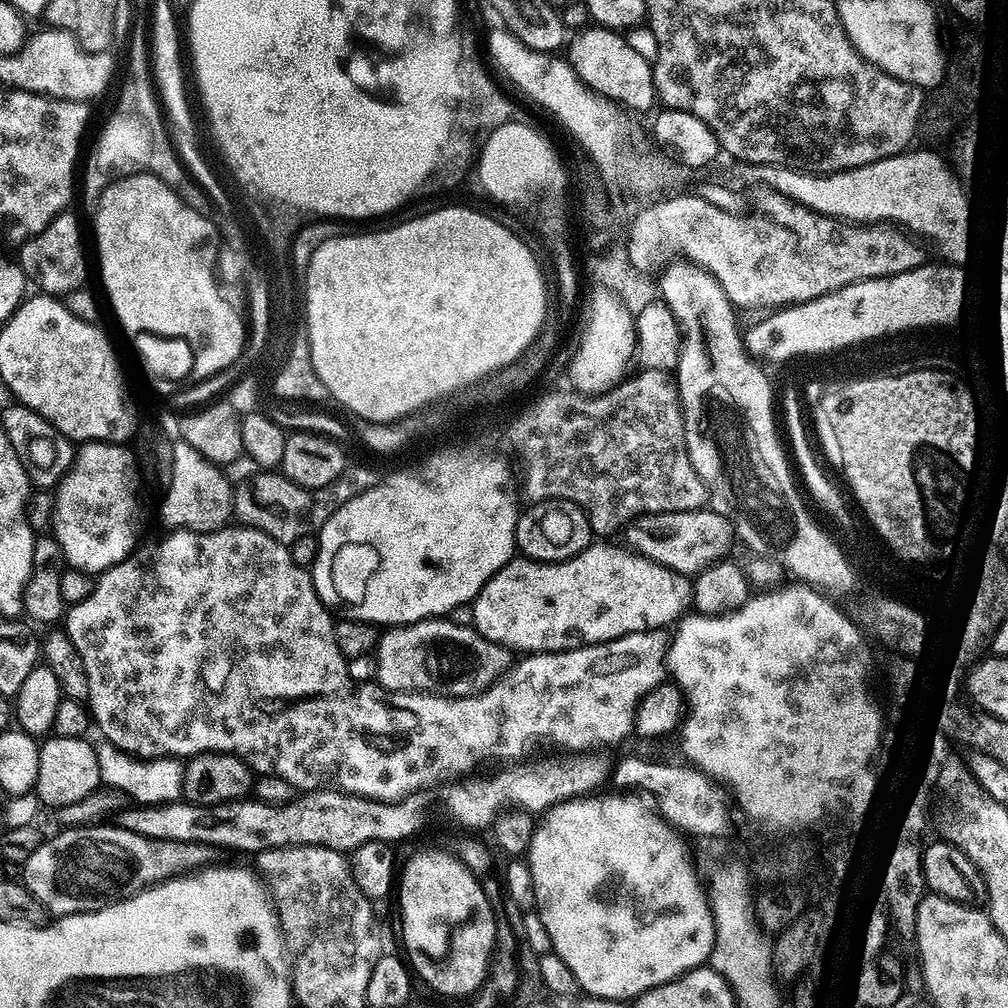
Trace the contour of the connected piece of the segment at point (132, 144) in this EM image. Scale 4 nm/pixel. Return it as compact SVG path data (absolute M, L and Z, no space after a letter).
M147 31L136 32L132 36L132 45L128 48L128 81L120 88L116 109L105 122L104 129L88 156L88 165L85 168L83 165L82 176L83 172L84 192L93 198L103 195L104 189L113 180L122 180L125 176L137 176L145 172L169 184L194 210L205 214L213 211L212 201L186 171L169 135L169 125L153 83Z

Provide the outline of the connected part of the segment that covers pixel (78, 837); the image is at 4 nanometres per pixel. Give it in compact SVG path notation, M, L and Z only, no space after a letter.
M101 822L95 826L83 828L65 828L57 831L57 836L45 839L30 854L30 858L22 865L24 877L22 883L29 894L44 908L49 917L73 916L79 912L97 912L107 904L115 904L118 900L127 900L151 888L154 884L162 884L173 876L197 871L209 863L210 849L206 844L186 844L146 838L142 834L134 834L130 830L111 823Z

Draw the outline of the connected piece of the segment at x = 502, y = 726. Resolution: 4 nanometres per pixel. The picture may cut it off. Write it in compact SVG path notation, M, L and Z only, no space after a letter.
M225 526L225 527L223 527L223 528L219 528L219 530L218 530L218 531L217 531L217 532L186 532L186 531L183 531L183 530L172 530L172 531L169 531L169 532L168 532L168 533L167 533L167 534L164 534L164 535L168 535L168 536L164 536L164 537L162 537L162 538L161 538L161 540L152 540L152 541L150 541L150 542L149 542L149 544L144 544L144 543L141 543L141 544L140 544L140 545L139 545L139 547L137 547L137 549L136 549L136 551L135 551L135 552L131 552L131 553L130 553L130 554L129 554L129 556L128 556L128 557L127 557L127 558L126 558L126 559L124 559L124 560L123 560L123 561L122 561L122 562L118 562L118 563L117 563L117 564L115 564L115 565L114 565L114 566L113 566L113 567L112 567L112 568L107 568L107 569L106 569L106 570L105 570L105 571L104 571L104 572L101 572L101 573L99 573L99 575L97 575L97 576L96 576L96 577L95 577L95 580L96 580L96 585L94 585L94 586L93 586L93 588L92 588L92 589L90 589L90 590L89 590L89 592L88 592L88 596L84 596L84 597L82 597L82 598L81 598L81 600L80 600L80 601L78 601L78 602L77 602L77 604L76 604L76 605L74 605L74 606L73 606L73 608L72 608L72 605L71 605L71 607L69 607L69 608L68 608L68 609L67 609L67 612L66 612L66 615L65 615L65 616L64 616L64 617L63 617L63 620L62 620L62 631L63 631L63 632L64 632L64 633L66 633L66 634L67 634L67 635L68 635L68 638L69 638L69 640L70 640L70 642L71 642L71 643L72 643L72 646L73 646L73 648L74 648L74 650L75 650L75 651L76 651L76 656L77 656L77 658L78 658L78 659L80 659L80 665L81 665L81 666L83 666L83 667L84 667L84 673L85 673L85 674L86 674L86 682L87 682L87 683L88 683L88 698L87 698L87 701L86 701L86 708L87 708L87 707L88 707L88 708L89 708L89 709L88 709L88 708L87 708L87 711L88 711L88 712L89 712L89 713L90 713L90 716L91 716L91 712L90 712L90 711L92 711L92 716L93 716L93 718L94 718L94 719L96 719L96 724L97 724L97 726L98 726L98 727L100 727L100 729L98 729L98 732L99 732L99 735L102 735L102 736L104 736L104 737L105 737L105 738L106 738L106 739L108 739L108 741L109 741L109 742L111 742L111 743L112 743L112 744L113 744L113 745L114 745L114 746L118 746L118 750L122 750L122 751L123 751L123 752L128 752L128 753L130 753L130 754L131 754L131 755L132 755L132 756L134 756L134 757L137 757L137 758L139 758L139 759L142 759L142 760L163 760L163 759L165 759L165 758L191 758L191 757L193 757L193 756L200 756L200 755L201 755L201 754L203 754L203 752L229 752L229 753L230 753L230 755L232 755L232 756L236 756L236 757L238 757L238 759L240 759L240 760L244 760L244 761L245 761L245 762L247 762L247 763L248 763L248 767L249 767L249 768L251 768L251 769L252 769L252 771L253 771L253 773L256 773L256 774L259 774L259 775L260 775L260 776L277 776L277 777L278 777L278 778L286 778L286 779L287 779L287 780L289 780L289 782L291 782L291 784L292 784L292 785L293 785L293 786L294 786L294 787L296 787L296 788L297 788L297 789L298 789L298 790L299 790L299 791L300 791L300 792L301 792L301 793L304 793L304 794L307 794L307 793L310 793L310 792L314 792L314 791L317 791L317 790L332 790L332 789L336 789L336 790L339 790L339 791L342 791L342 792L346 792L346 793L348 793L348 795L350 795L350 796L365 796L365 797L366 797L366 799L368 799L368 800L382 800L382 801L393 801L393 802L397 802L397 801L401 801L401 800L404 800L404 799L405 799L405 798L407 798L407 796L410 796L410 795L414 795L414 794L416 794L416 793L423 793L423 792L424 792L424 791L425 791L425 790L429 790L429 789L428 789L428 788L432 788L432 787L434 787L434 786L435 786L435 784L440 784L440 783L442 783L442 782L443 782L443 780L450 780L450 781L448 781L448 782L452 782L452 781L455 781L455 780L456 780L456 779L457 779L457 778L464 778L464 777L467 777L467 776L468 776L468 775L469 775L469 773L471 773L471 772L472 772L472 771L470 771L470 770L471 770L471 768L472 768L472 767L474 767L474 766L475 766L475 764L476 764L476 763L478 763L478 762L479 762L479 760L516 760L516 761L512 761L512 762L520 762L520 761L523 761L523 760L520 760L520 759L522 759L522 758L523 758L523 756L528 756L528 755L530 755L530 754L531 754L531 752L532 752L532 751L534 751L534 750L535 750L535 748L536 748L536 747L538 747L538 746L539 746L539 744L553 744L553 746L554 746L554 747L556 747L556 748L565 748L565 750L566 750L566 751L568 751L568 752L570 752L570 753L568 753L568 754L588 754L588 753L591 753L591 752L592 752L592 751L593 751L593 750L591 750L591 748L604 748L604 747L606 747L606 746L607 746L607 744L616 744L616 743L618 743L618 742L619 742L619 740L620 740L620 739L622 739L622 738L623 738L623 736L624 736L624 735L626 735L626 734L627 734L627 732L628 732L628 731L629 731L629 733L631 733L631 732L632 732L632 731L633 731L633 728L634 728L634 717L635 717L635 714L636 714L636 709L637 709L637 705L638 705L638 704L639 704L639 703L640 703L640 701L641 701L641 697L644 697L644 696L645 696L645 695L647 695L647 693L648 693L648 692L649 692L649 691L651 691L651 690L652 690L652 689L653 689L653 688L655 688L655 686L656 686L656 685L658 685L658 684L660 684L660 683L661 683L661 680L662 680L662 677L660 677L660 672L661 672L661 676L662 676L662 656L661 656L661 653L660 653L660 656L659 656L659 654L658 654L658 653L656 653L656 640L655 640L655 638L654 638L654 637L655 637L655 635L652 635L652 634L649 634L649 633L647 633L647 632L635 632L635 633L634 633L634 634L626 634L626 635L625 635L625 636L623 636L623 637L622 637L622 638L614 638L614 639L613 639L613 640L607 640L607 641L606 641L606 642L602 642L602 643L601 643L601 644L583 644L583 645L582 645L582 646L581 646L581 647L580 647L580 648L571 648L571 649L570 649L570 650L566 650L566 651L565 651L565 652L538 652L538 653L535 653L535 654L528 654L528 655L525 655L525 656L524 656L524 657L523 657L523 658L520 658L520 659L517 659L517 660L520 660L520 661L518 661L518 662L517 662L517 664L516 664L516 661L515 661L515 663L513 663L513 664L512 664L512 665L511 665L511 666L509 666L509 667L507 667L507 668L506 668L506 669L505 669L505 670L504 670L504 671L503 671L503 672L501 672L501 673L500 673L500 675L499 675L499 676L497 676L497 677L496 677L496 680L495 680L495 681L493 681L493 682L492 682L492 683L491 683L491 684L489 684L489 685L488 685L488 687L484 687L484 688L482 688L482 689L479 689L479 690L476 690L476 691L473 691L473 692L472 692L472 693L471 693L471 694L433 694L433 693L432 693L432 692L431 692L431 691L412 691L412 692L391 692L391 691L388 691L388 690L387 690L387 689L385 689L385 688L384 688L384 687L383 687L383 685L381 685L381 684L380 684L380 683L377 683L377 682L369 682L369 683L356 683L356 682L354 682L354 681L352 681L352 680L351 680L351 678L350 678L350 674L348 674L348 673L347 673L347 664L348 664L348 661L347 661L347 660L345 660L345 659L344 659L344 656L343 656L343 655L342 655L342 654L341 654L341 653L340 653L340 651L339 651L339 650L338 650L338 642L334 642L334 616L333 616L333 613L332 613L332 612L331 612L331 611L330 611L330 609L329 609L329 608L328 608L328 607L327 607L327 606L325 606L325 605L324 605L324 604L323 604L323 602L322 602L322 601L320 601L320 599L319 599L319 598L318 598L318 594L317 594L317 593L316 593L316 587L315 587L315 586L314 586L314 582L313 582L313 581L312 581L312 574L311 574L311 571L309 571L309 569L308 569L308 568L307 568L307 567L305 567L305 565L304 565L304 568L303 568L303 566L302 566L302 565L300 565L300 564L299 564L299 562L298 562L298 561L296 561L296 560L295 560L295 558L294 558L294 557L292 557L292 556L291 556L291 554L290 554L290 553L288 553L288 552L291 552L291 551L290 551L290 548L289 548L289 545L286 545L286 544L279 544L279 542L277 542L277 540L275 540L275 539L274 539L274 538L270 538L270 534L266 534L266 533L265 533L265 532L263 532L263 531L262 531L262 530L258 530L258 529L257 529L257 528L249 528L249 527L247 527L247 526L239 526L239 527L240 527L240 528L232 528L232 527L233 527L233 526Z

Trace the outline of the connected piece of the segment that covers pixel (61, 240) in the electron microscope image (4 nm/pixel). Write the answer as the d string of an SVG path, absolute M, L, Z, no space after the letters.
M72 210L59 212L37 236L29 236L19 245L18 263L27 279L37 284L41 293L63 297L85 283L88 264L84 261L84 240L80 237L80 224Z

